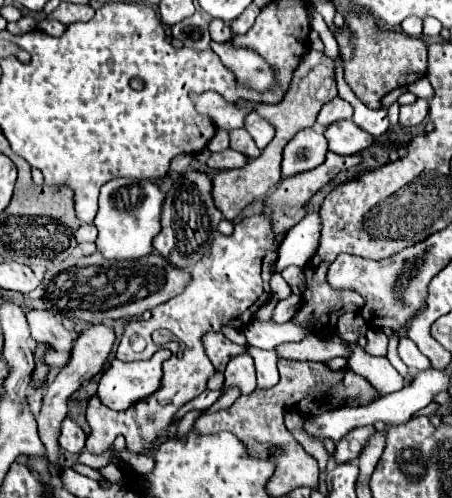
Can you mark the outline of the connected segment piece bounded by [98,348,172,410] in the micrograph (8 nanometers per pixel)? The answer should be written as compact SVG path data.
M162 348L146 362L114 360L110 370L106 370L100 378L98 398L112 410L126 410L136 400L158 390L162 378L162 360L170 356L170 350Z

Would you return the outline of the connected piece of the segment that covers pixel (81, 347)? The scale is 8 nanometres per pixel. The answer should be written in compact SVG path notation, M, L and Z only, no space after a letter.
M90 324L84 332L80 332L78 340L74 342L68 364L56 374L56 378L46 388L46 394L44 394L44 400L42 400L42 410L40 410L38 418L36 418L36 422L38 422L40 440L44 442L46 450L48 450L48 460L52 464L60 464L58 462L58 450L60 450L60 446L58 446L58 432L60 432L60 422L66 418L66 412L68 412L66 410L68 398L76 390L84 388L92 380L92 376L96 376L100 372L104 360L108 358L110 350L112 350L114 338L116 336L114 336L114 328L112 326L108 326L108 324Z

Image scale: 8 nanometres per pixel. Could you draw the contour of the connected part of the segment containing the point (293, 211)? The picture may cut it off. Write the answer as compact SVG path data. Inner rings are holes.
M328 152L326 154L326 160L314 168L314 170L308 170L308 172L302 172L298 176L290 176L290 178L284 178L272 192L270 196L266 198L266 212L270 212L274 216L274 228L278 228L278 244L280 240L284 238L286 230L290 230L292 226L296 226L304 216L306 216L306 210L304 206L308 204L310 196L320 190L326 182L330 182L340 170L346 170L346 168L352 168L356 164L362 162L362 154L350 154L350 156L338 156L334 152Z

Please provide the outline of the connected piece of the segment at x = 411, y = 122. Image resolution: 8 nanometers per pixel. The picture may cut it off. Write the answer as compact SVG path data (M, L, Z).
M416 100L414 104L400 106L400 124L402 126L416 126L424 120L428 112L428 102L426 100Z

